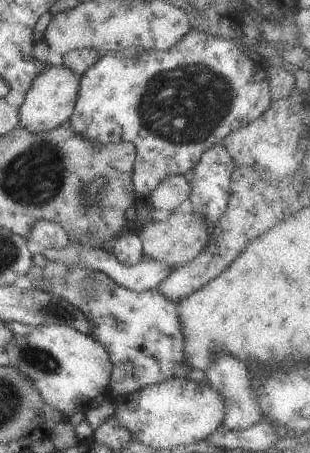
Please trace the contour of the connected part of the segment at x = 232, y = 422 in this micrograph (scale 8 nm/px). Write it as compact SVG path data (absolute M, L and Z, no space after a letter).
M220 351L213 356L212 365L202 371L207 384L223 399L225 414L221 427L224 430L243 430L262 419L259 405L255 400L255 391L251 386L251 375L244 363Z

